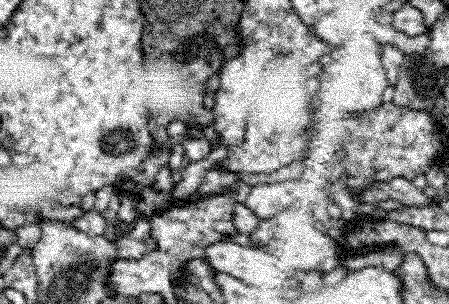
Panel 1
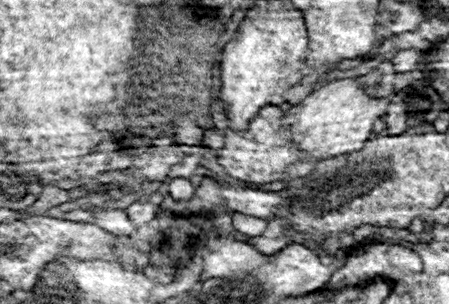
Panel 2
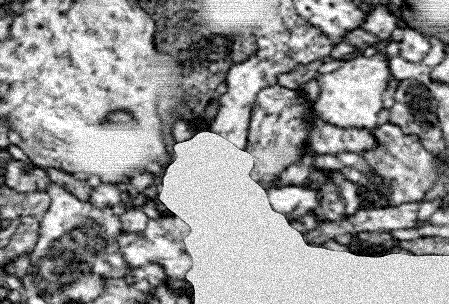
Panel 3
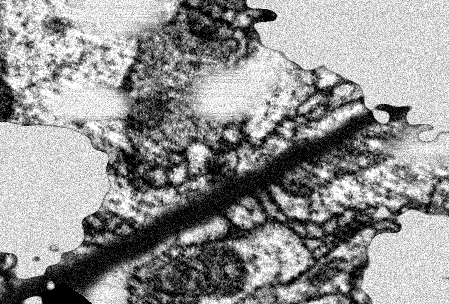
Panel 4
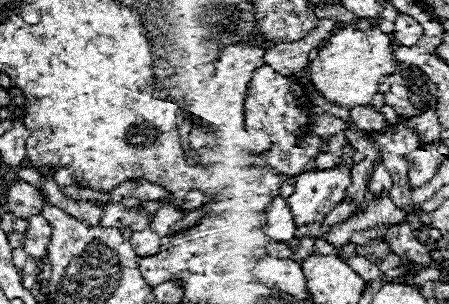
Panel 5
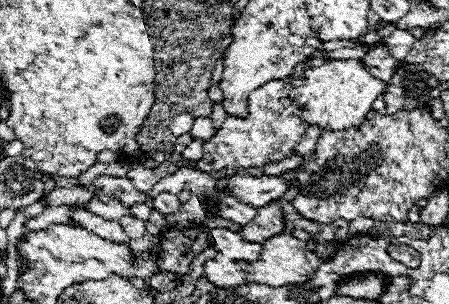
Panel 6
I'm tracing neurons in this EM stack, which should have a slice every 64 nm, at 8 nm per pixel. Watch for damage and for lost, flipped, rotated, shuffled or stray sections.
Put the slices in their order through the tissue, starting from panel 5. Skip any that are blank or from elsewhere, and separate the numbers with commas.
5, 3, 1, 6, 2, 4

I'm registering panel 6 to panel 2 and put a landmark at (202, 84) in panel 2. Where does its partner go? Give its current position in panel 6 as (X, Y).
(205, 69)

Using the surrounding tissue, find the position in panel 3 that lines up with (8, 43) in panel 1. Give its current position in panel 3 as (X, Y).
(16, 21)

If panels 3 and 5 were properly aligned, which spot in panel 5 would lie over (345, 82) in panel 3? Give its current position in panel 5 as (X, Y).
(338, 66)

